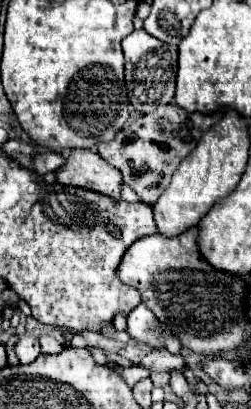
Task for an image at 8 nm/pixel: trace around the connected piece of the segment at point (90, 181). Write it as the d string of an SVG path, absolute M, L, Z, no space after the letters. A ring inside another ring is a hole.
M72 149L64 167L56 171L56 181L120 199L122 175L92 149Z

